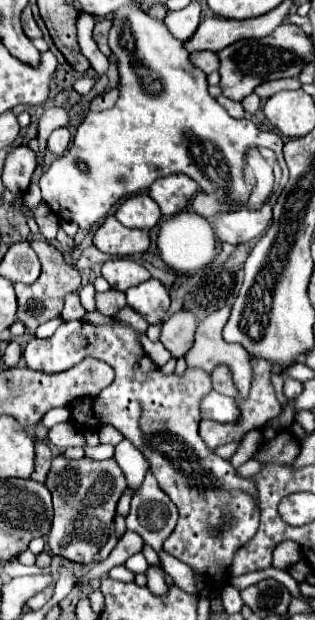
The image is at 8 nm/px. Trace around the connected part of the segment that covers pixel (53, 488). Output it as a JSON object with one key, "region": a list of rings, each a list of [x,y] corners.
{"region":[[[58,454],[52,460],[46,488],[54,498],[54,520],[48,534],[50,552],[70,562],[90,564],[98,550],[108,542],[110,524],[116,516],[116,504],[126,488],[126,478],[114,458],[92,460],[88,456],[80,460],[68,460]]]}

